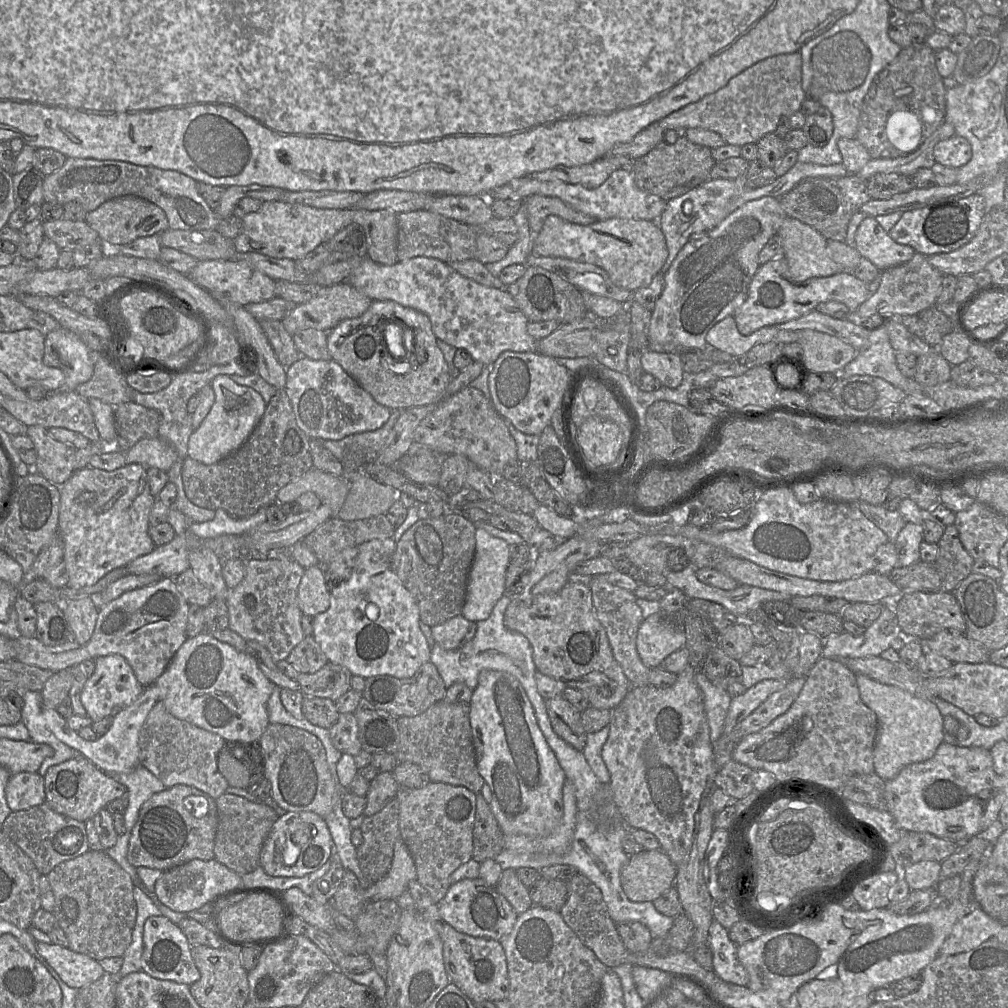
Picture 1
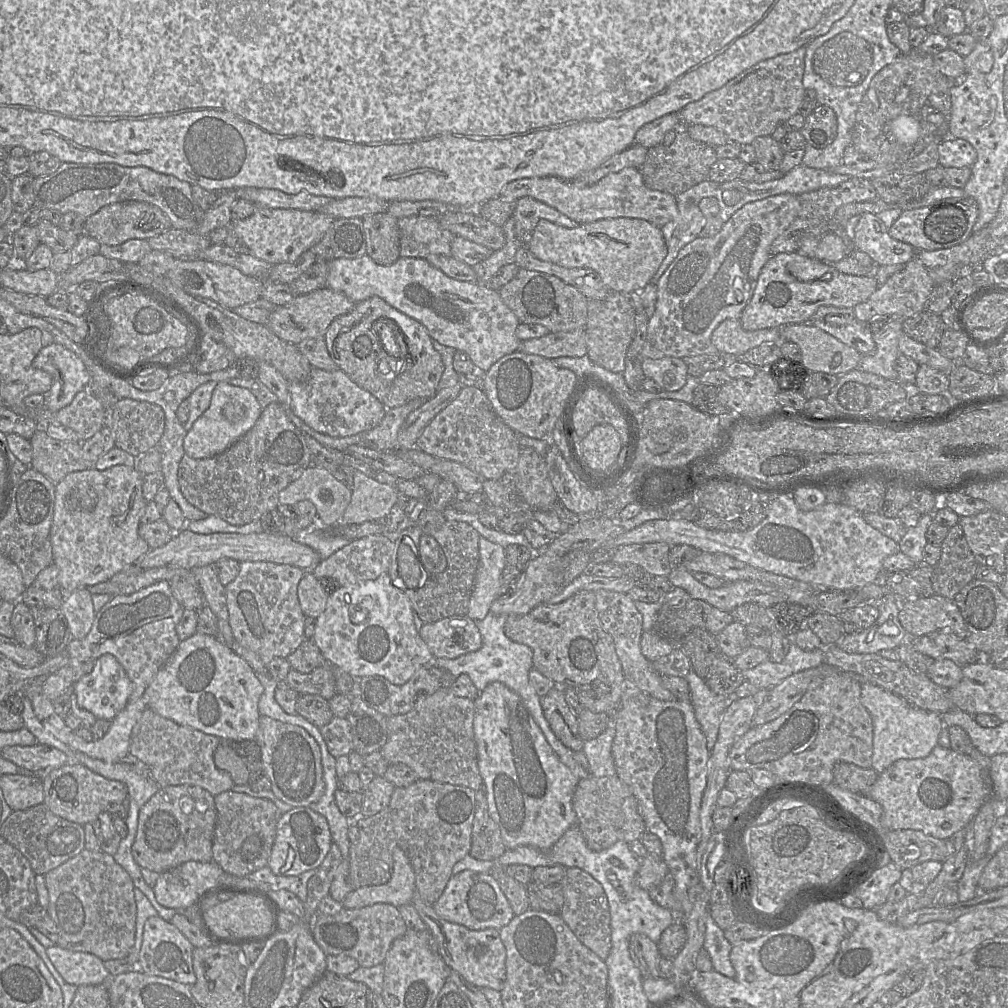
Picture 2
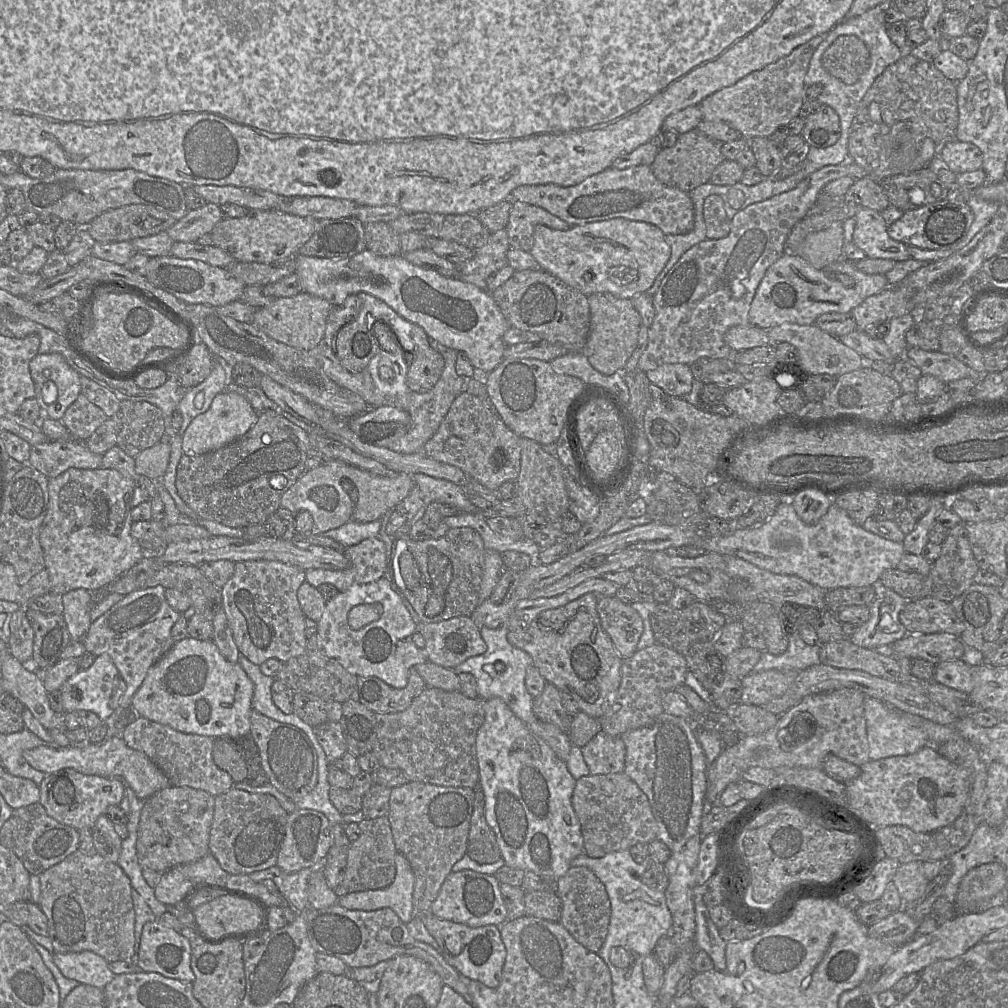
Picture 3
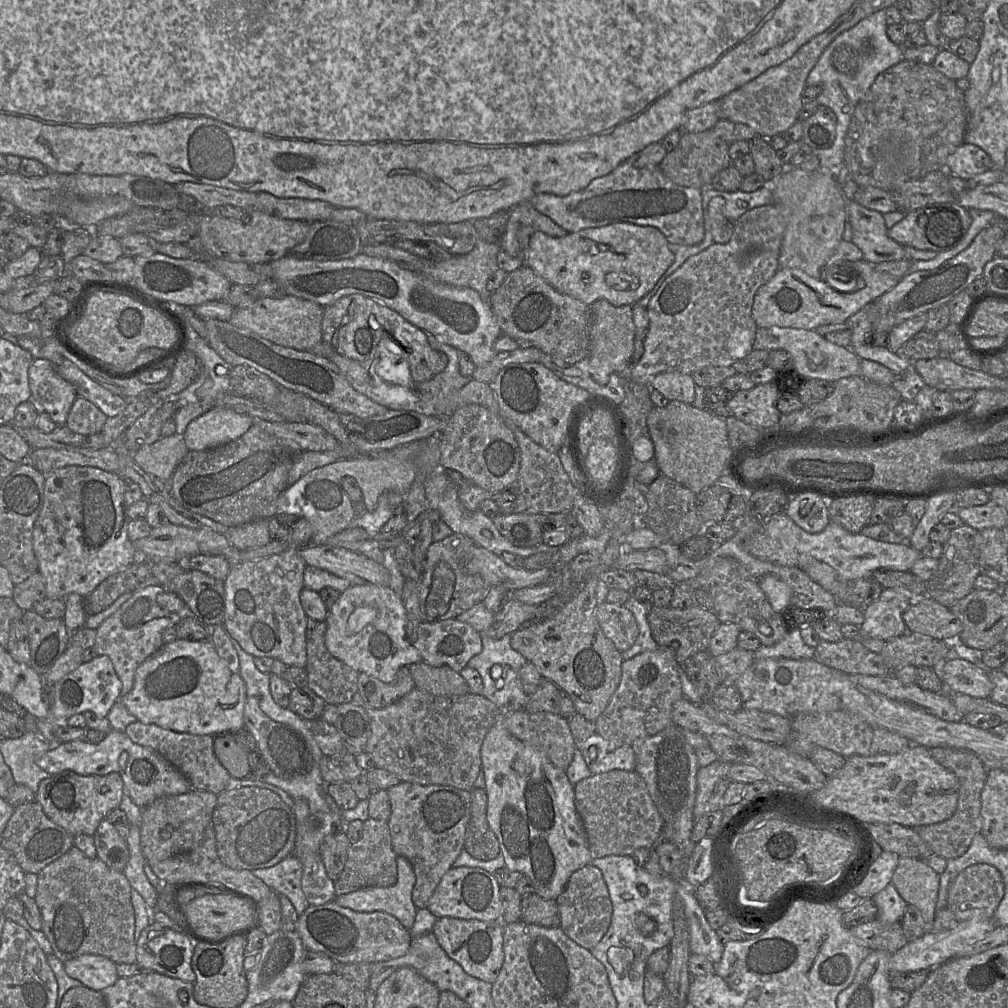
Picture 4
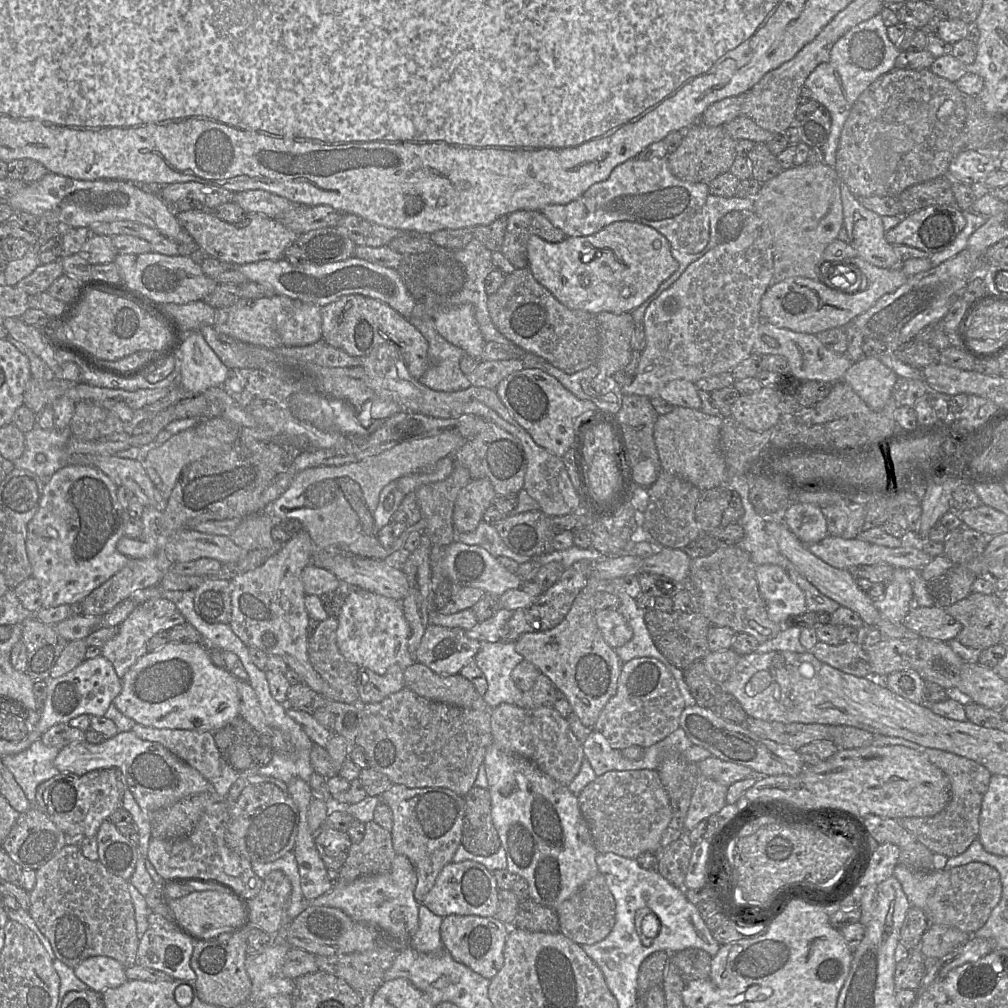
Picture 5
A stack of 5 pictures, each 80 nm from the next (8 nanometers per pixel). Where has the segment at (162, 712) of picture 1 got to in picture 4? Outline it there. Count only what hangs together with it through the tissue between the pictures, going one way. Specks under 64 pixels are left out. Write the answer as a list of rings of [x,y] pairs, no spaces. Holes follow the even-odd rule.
[[[137,720],[129,724],[125,729],[125,734],[136,744],[148,747],[159,753],[173,766],[175,766],[191,783],[195,790],[209,791],[219,795],[234,784],[234,781],[242,779],[233,779],[229,772],[222,766],[214,753],[214,736],[212,735],[193,735],[190,733],[180,733],[162,728],[155,724],[144,724]]]

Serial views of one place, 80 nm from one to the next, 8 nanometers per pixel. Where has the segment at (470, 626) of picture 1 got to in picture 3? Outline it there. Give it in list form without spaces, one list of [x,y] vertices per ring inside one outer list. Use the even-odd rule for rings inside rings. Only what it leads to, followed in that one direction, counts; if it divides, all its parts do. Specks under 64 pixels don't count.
[[[458,616],[434,623],[421,621],[416,625],[415,643],[425,648],[429,662],[450,669],[454,669],[470,657],[483,654],[487,648],[479,627],[470,616]]]

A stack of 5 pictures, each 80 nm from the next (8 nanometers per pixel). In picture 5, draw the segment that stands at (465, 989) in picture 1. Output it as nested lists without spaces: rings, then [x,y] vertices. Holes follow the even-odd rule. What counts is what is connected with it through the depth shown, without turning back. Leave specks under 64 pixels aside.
[[[448,915],[440,925],[440,937],[443,950],[451,957],[467,966],[475,973],[491,980],[504,963],[504,945],[510,926],[499,921],[495,916]]]

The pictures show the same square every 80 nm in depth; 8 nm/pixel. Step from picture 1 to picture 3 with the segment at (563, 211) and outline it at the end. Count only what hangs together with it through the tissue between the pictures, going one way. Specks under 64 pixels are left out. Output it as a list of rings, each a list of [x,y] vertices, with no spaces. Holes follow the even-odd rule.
[[[511,200],[512,207],[506,230],[510,248],[530,251],[536,225],[542,224],[556,230],[567,230],[572,226],[544,208],[518,200]]]

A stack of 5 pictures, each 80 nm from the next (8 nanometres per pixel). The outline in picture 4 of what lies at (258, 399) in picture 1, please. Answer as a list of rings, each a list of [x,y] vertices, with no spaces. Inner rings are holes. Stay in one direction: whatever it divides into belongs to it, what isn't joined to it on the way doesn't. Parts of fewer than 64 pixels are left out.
[[[212,407],[188,424],[183,437],[189,451],[207,450],[237,440],[252,425],[253,418],[247,414],[223,407]]]

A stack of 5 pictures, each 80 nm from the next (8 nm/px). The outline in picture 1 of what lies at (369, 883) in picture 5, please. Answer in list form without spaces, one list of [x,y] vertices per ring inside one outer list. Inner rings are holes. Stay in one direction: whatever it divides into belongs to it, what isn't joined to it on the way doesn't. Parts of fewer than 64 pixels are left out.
[[[400,838],[394,846],[393,861],[389,872],[365,889],[368,901],[396,900],[407,891],[410,881],[417,879],[414,860],[408,847]]]

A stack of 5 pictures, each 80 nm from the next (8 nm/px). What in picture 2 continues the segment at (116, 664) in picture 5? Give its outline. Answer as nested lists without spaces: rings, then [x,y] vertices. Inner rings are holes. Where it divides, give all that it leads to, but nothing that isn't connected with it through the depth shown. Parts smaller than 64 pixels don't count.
[[[163,580],[132,594],[117,594],[96,613],[90,632],[81,640],[73,639],[66,647],[71,659],[79,662],[97,660],[104,654],[112,654],[125,669],[133,684],[129,702],[134,702],[143,696],[146,688],[152,682],[160,668],[175,653],[180,644],[176,632],[184,608],[177,601],[171,591],[171,583]]]

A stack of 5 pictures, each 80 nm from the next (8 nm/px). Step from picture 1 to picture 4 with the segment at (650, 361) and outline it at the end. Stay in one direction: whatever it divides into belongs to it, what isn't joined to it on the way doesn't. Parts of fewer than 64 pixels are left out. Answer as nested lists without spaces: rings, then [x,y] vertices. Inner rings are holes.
[[[678,371],[659,373],[651,383],[651,388],[658,390],[670,401],[677,400],[690,405],[695,399],[695,387],[691,374]]]

